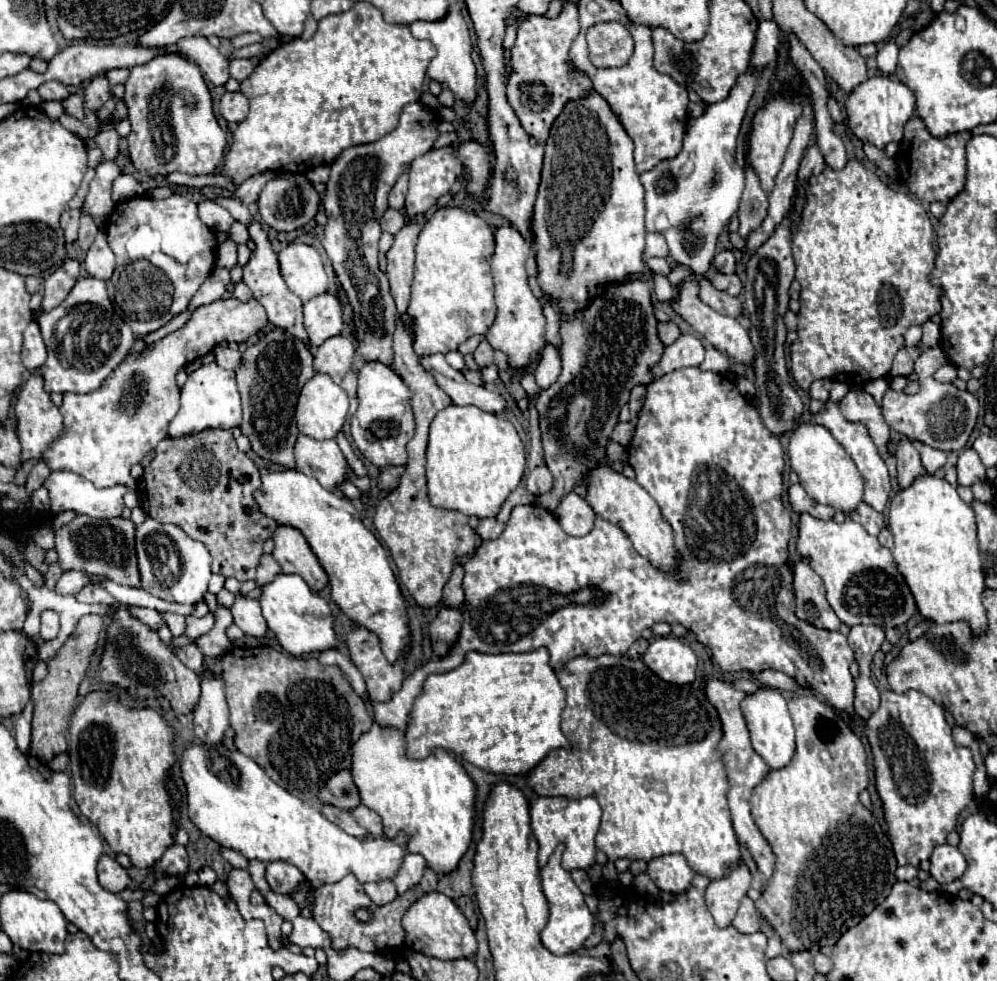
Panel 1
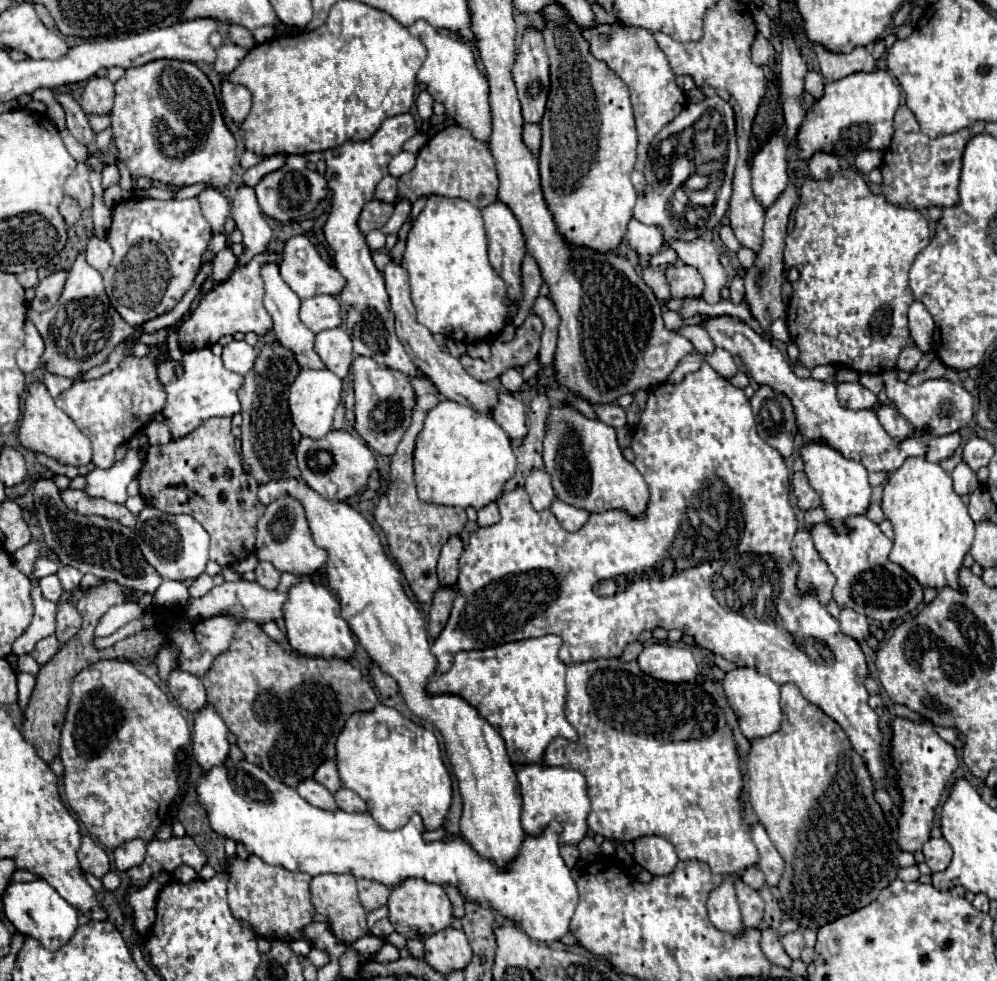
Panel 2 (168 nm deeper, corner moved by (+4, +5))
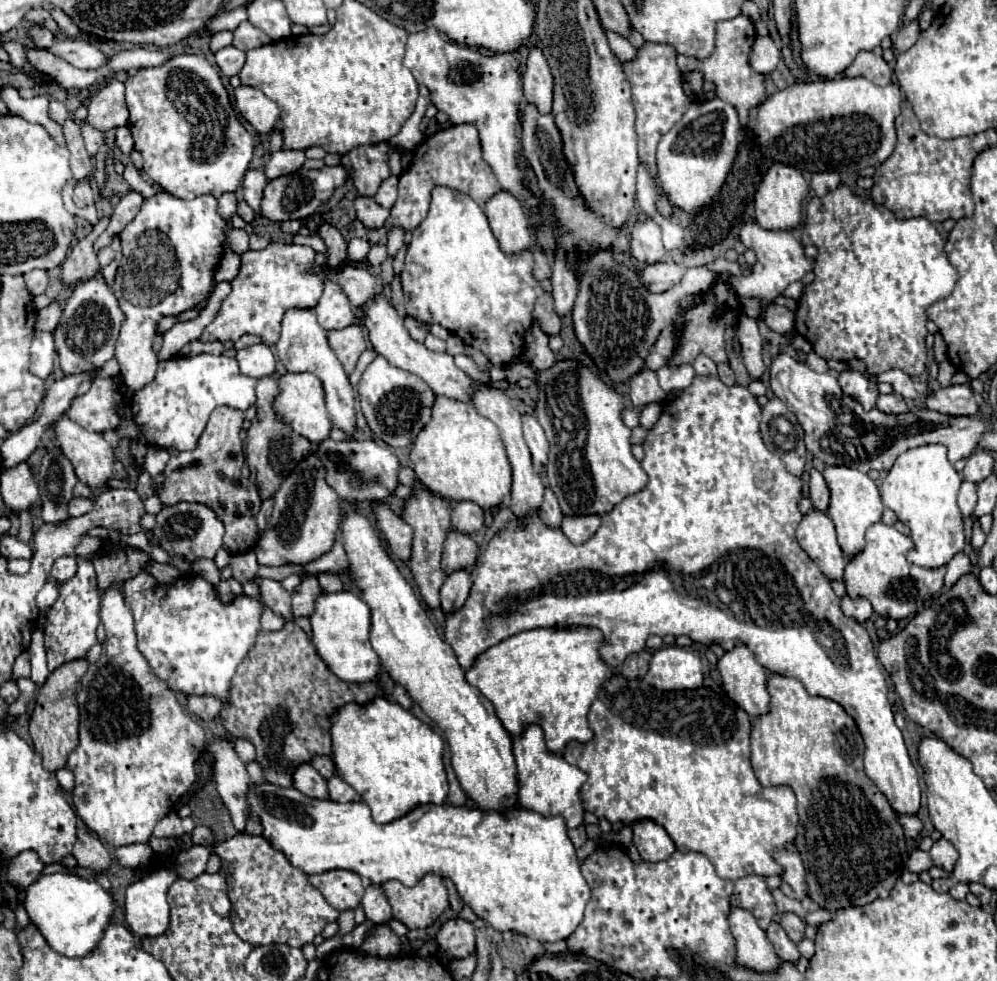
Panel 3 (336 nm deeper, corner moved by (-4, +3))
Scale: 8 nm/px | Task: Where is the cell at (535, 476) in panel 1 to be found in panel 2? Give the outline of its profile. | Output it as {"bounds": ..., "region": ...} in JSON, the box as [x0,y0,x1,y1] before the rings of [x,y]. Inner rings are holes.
{"bounds":[525,468,555,510],"region":[[[541,468],[541,470],[533,470],[527,480],[525,480],[525,490],[529,492],[531,504],[535,510],[545,510],[551,506],[555,492],[549,480],[549,474]]]}

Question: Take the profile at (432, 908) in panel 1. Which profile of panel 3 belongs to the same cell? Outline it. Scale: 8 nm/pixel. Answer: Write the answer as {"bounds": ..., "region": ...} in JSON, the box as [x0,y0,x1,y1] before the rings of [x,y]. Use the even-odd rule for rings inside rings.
{"bounds":[381,874,449,930],"region":[[[425,874],[415,886],[403,886],[397,880],[381,884],[395,920],[403,922],[409,930],[433,924],[449,908],[447,888],[437,874]]]}

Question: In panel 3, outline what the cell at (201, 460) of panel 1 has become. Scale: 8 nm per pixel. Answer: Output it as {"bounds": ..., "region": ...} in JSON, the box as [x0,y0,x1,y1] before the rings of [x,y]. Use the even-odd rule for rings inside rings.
{"bounds":[159,406,261,554],"region":[[[219,406],[213,410],[205,432],[199,438],[199,444],[191,452],[179,452],[171,456],[165,468],[165,482],[159,492],[159,500],[165,506],[173,506],[177,502],[201,502],[217,512],[219,520],[225,524],[223,546],[229,554],[239,554],[253,550],[257,544],[257,522],[255,516],[261,508],[261,498],[257,494],[257,486],[251,480],[241,476],[241,468],[245,462],[243,442],[241,442],[241,424],[243,412],[233,410],[229,406]]]}

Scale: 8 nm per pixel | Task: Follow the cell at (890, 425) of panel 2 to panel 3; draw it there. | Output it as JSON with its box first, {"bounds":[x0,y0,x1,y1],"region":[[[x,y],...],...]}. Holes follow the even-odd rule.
{"bounds":[877,394,907,414],"region":[[[879,394],[879,398],[877,398],[877,408],[879,408],[881,412],[887,412],[887,414],[907,412],[907,406],[905,406],[903,398],[899,398],[899,396],[895,396],[895,394],[887,394],[887,396]]]}

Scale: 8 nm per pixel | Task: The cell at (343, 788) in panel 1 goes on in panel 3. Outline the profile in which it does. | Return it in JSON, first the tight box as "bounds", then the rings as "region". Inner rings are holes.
{"bounds":[311,756,335,778],"region":[[[317,756],[313,758],[311,766],[323,776],[323,778],[331,778],[335,774],[335,764],[331,760],[331,756]]]}

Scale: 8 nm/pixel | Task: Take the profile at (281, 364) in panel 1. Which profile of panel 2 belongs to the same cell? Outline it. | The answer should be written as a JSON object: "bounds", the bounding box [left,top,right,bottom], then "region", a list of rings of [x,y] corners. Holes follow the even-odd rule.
{"bounds":[239,342,301,484],"region":[[[269,342],[259,350],[253,370],[245,376],[239,388],[241,416],[243,416],[241,450],[243,450],[243,458],[251,466],[253,478],[259,484],[277,478],[299,478],[295,448],[301,440],[301,434],[291,422],[291,412],[287,404],[289,396],[285,396],[293,380],[297,378],[299,370],[301,368],[295,360],[293,350],[287,350],[279,342]]]}

